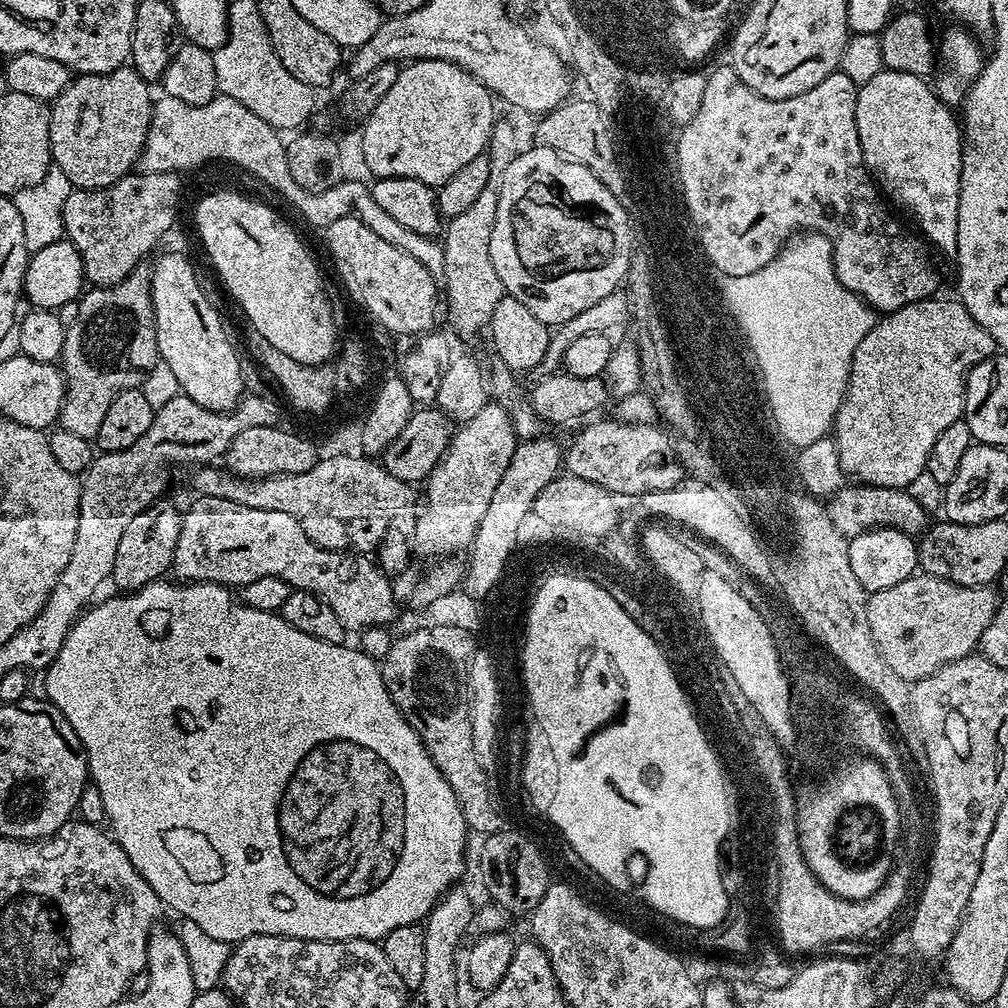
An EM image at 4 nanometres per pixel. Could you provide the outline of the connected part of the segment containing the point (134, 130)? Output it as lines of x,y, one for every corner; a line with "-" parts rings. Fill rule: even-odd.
125,66
107,74
77,75
51,101
48,117
52,162
66,174
73,189
108,188
137,167
136,159
141,159
148,142
148,128
152,125
154,95
148,88
151,88
149,81
143,80
135,68

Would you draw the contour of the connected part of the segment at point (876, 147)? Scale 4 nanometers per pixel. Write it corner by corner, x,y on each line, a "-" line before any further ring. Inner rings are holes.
881,70
874,74
874,78
870,78
870,82
859,85
856,93
858,142
862,146
864,165
868,167
873,181
893,205
901,204
912,215
919,235
937,253
945,252
948,258
952,258
955,257
958,242
962,128
948,112
951,111
936,95
933,85
925,77
909,72

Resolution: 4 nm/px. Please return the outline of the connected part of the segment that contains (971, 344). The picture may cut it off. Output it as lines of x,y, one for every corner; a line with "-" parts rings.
929,298
919,300
913,304
902,306
896,312
881,315
872,325
872,329
858,342
858,346
852,355
851,371
848,373
848,386
844,393
844,400
836,411
834,425
834,441
837,448
837,458
840,460
841,470
849,477
857,476
861,485
869,488
903,488
925,472
930,458
930,449
946,426
954,426
954,422
962,419
964,414
964,398
966,395
966,377
977,364
985,358
991,357
997,351
995,342
990,334
978,322
974,322
972,315
965,310
959,299
940,300
941,298

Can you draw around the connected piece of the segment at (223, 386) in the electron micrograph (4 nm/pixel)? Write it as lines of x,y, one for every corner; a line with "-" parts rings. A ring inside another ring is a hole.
168,252
152,273
152,305
160,360
170,366
183,395
214,412
231,412
245,395
244,372
236,348
220,321
220,312
208,301
192,264
180,252

